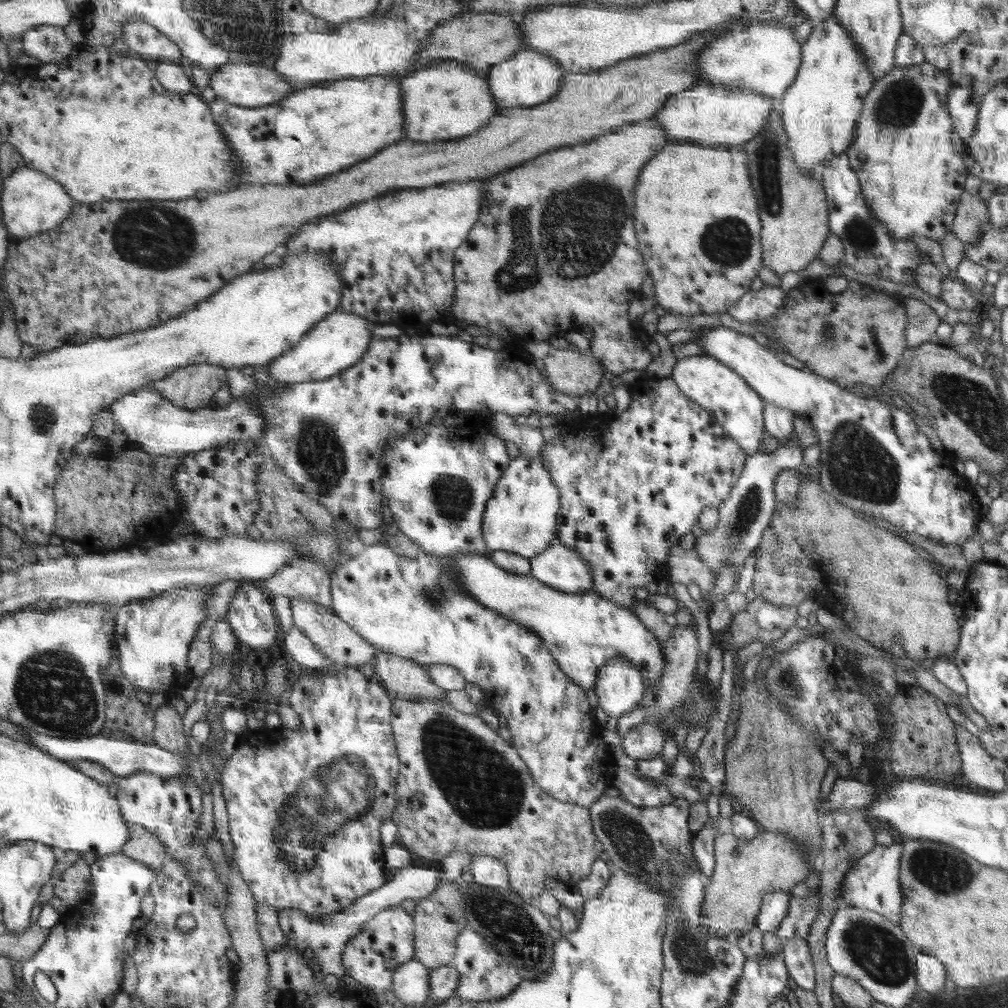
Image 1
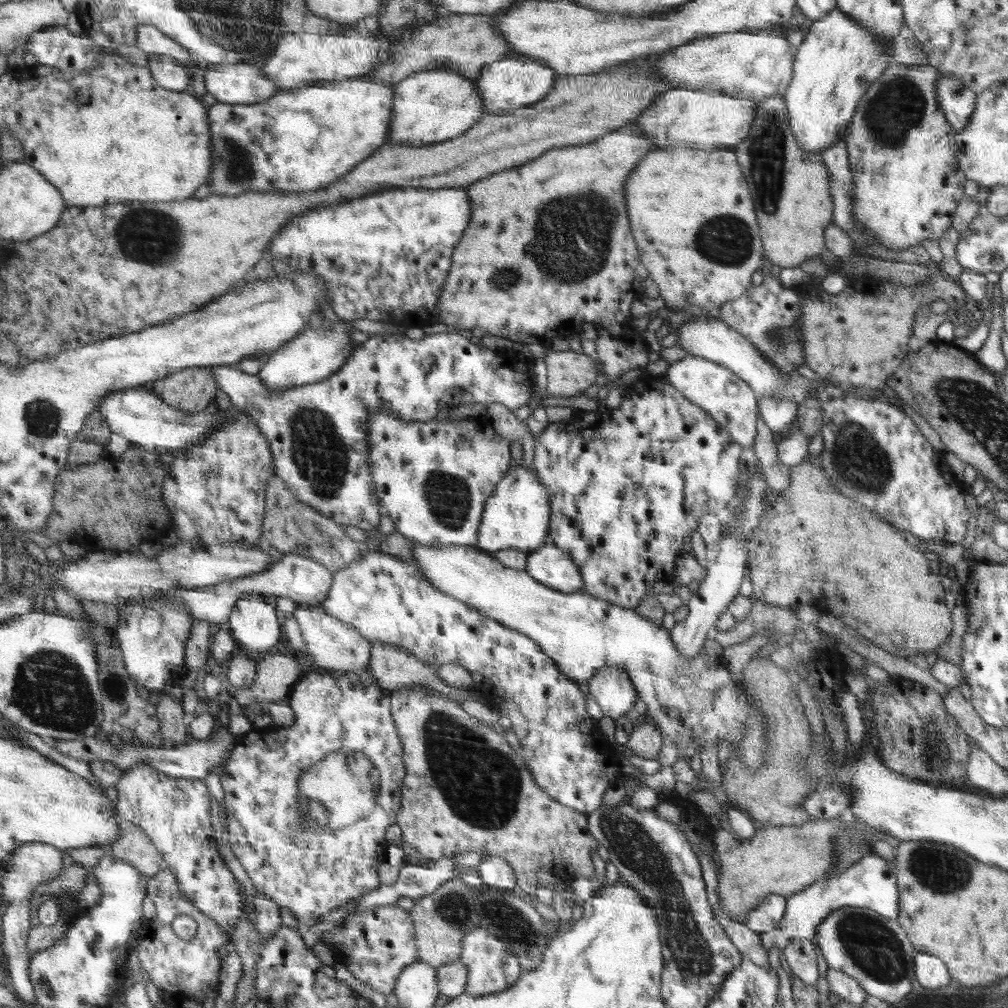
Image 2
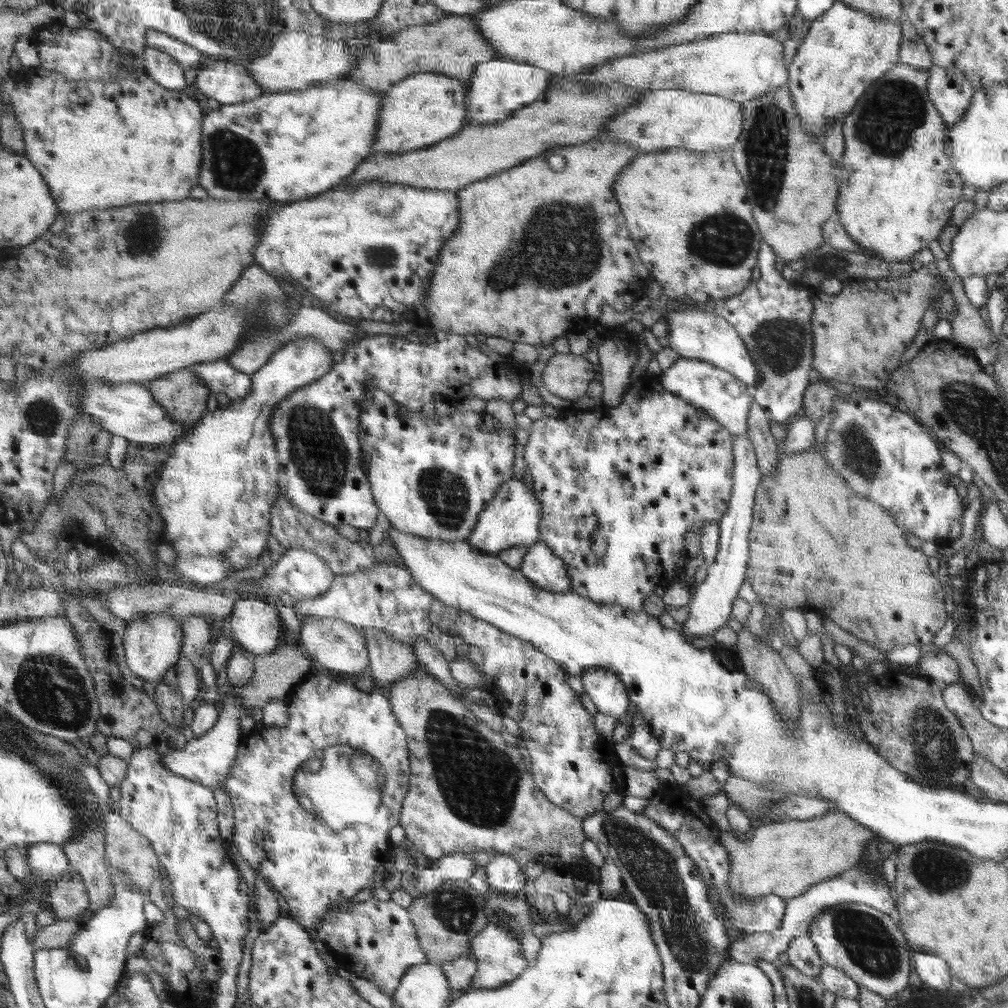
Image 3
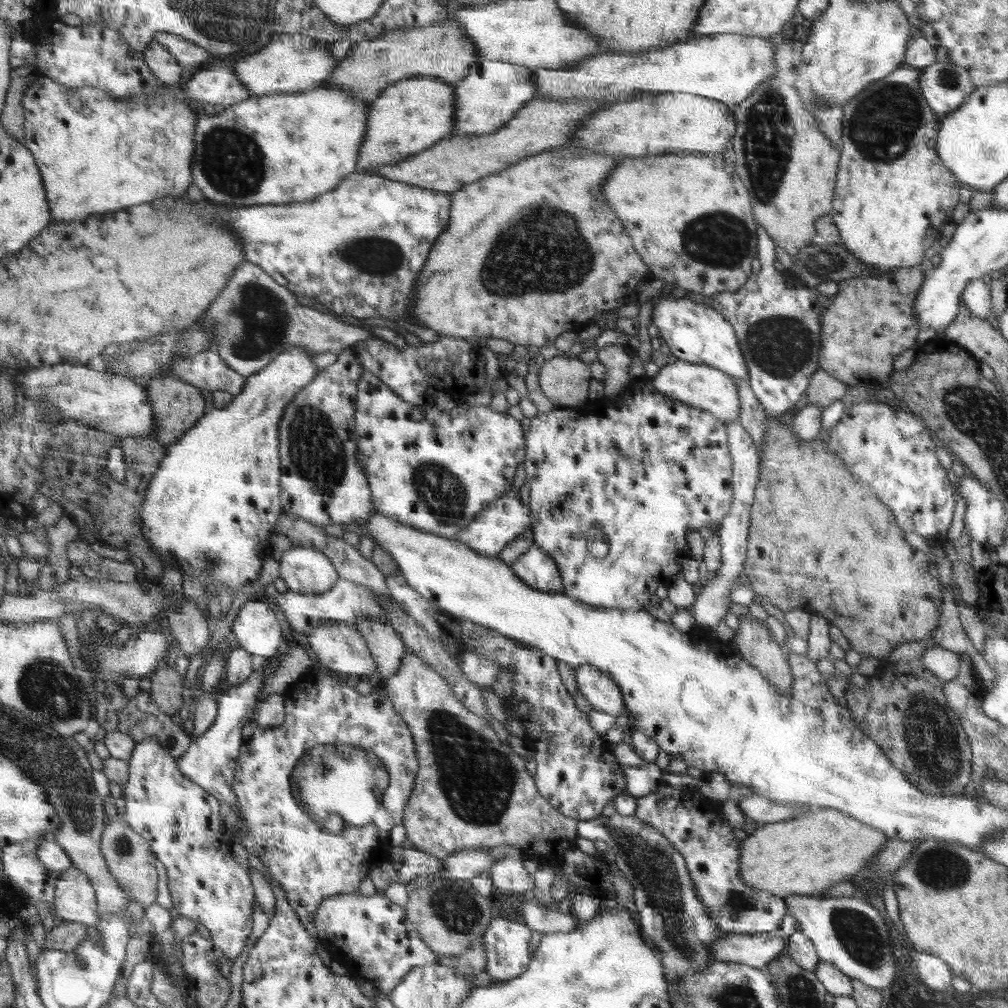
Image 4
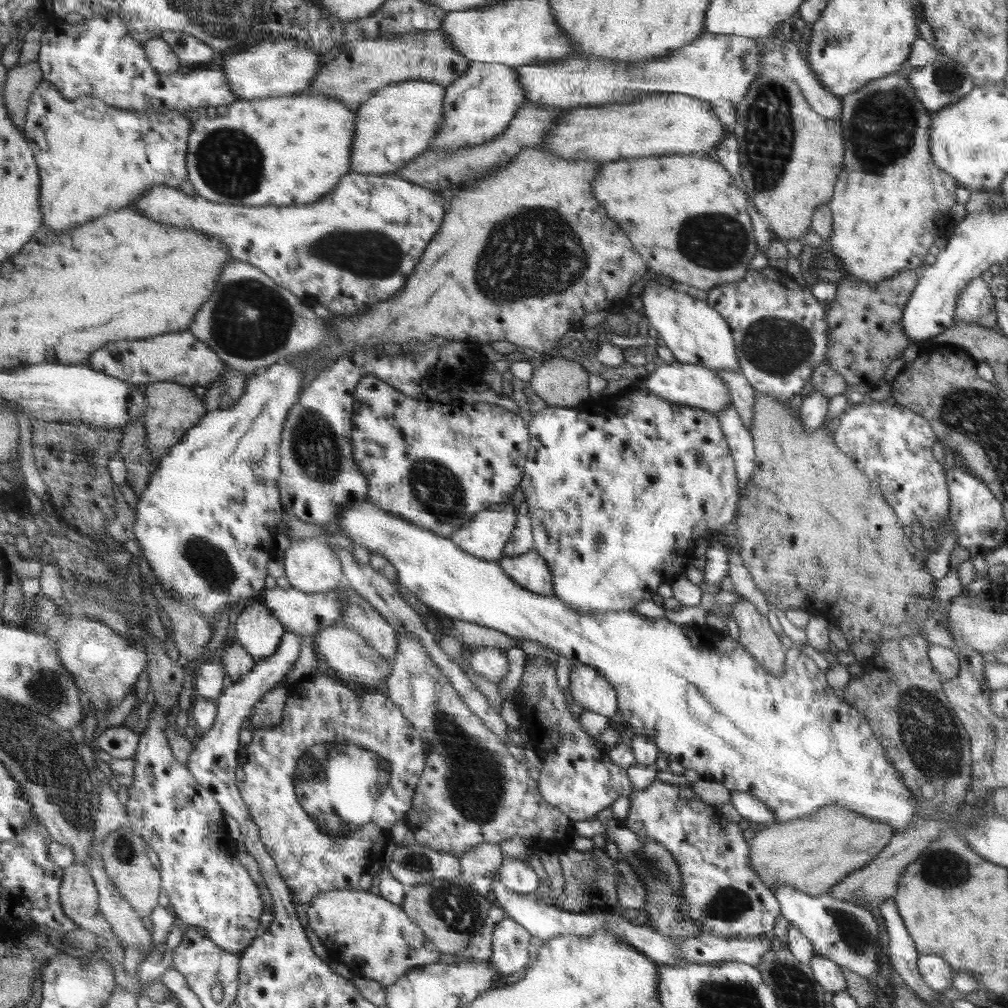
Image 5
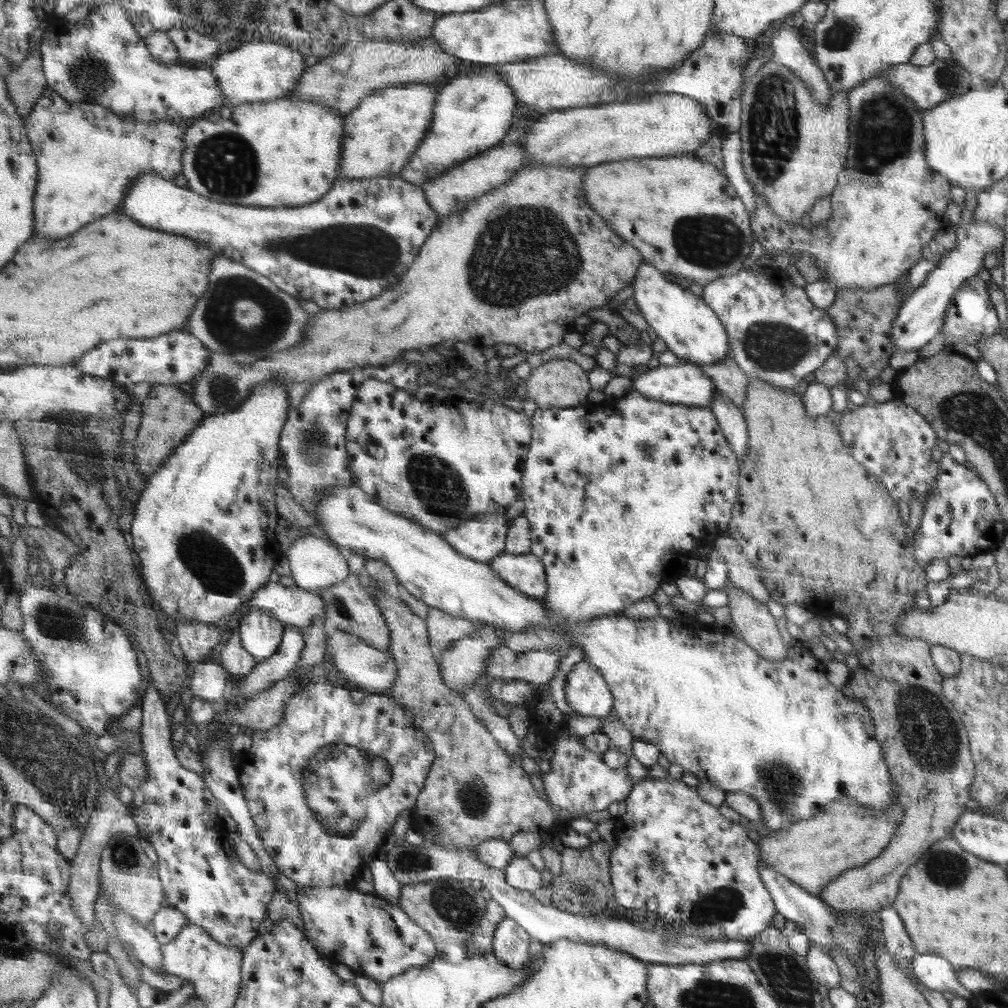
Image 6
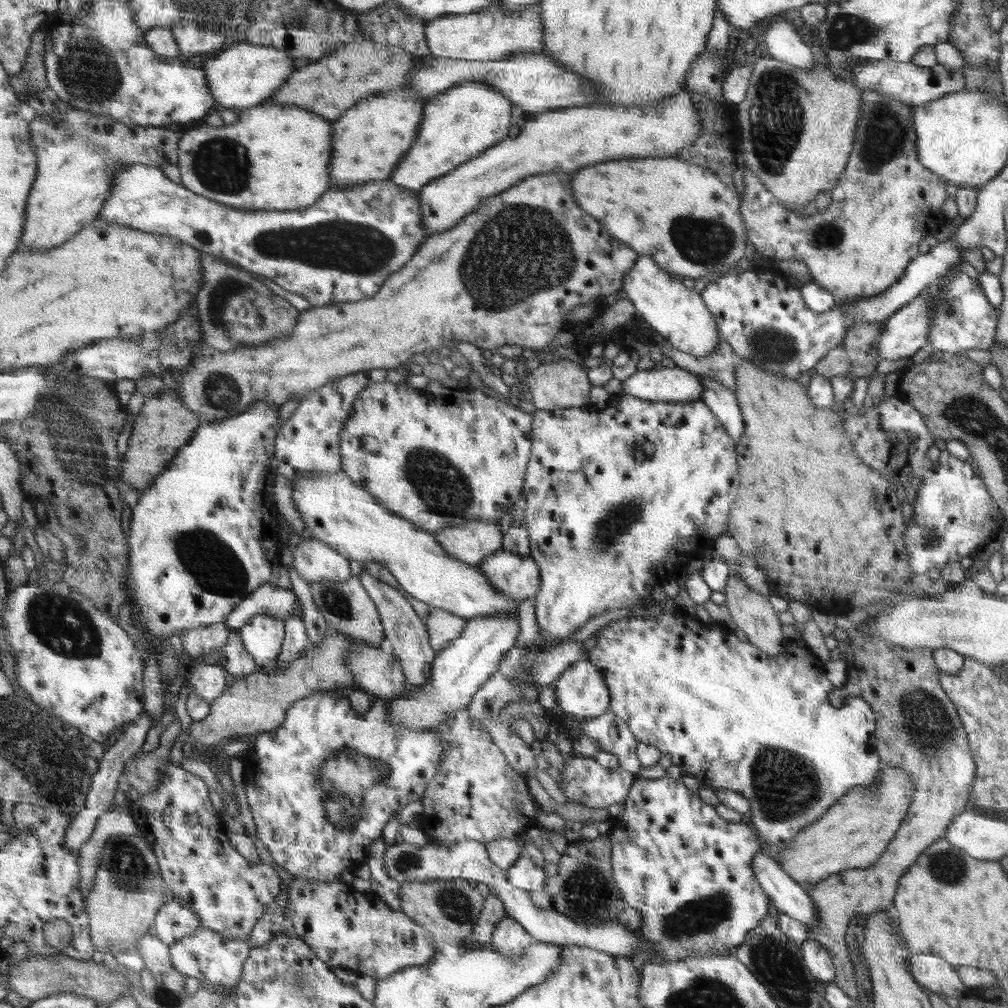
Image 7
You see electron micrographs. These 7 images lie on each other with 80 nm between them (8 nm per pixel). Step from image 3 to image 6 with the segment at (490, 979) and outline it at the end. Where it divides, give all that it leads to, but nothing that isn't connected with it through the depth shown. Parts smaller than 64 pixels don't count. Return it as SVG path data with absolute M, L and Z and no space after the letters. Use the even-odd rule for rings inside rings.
M505 916L494 932L493 953L506 966L518 970L529 960L530 940L515 920Z

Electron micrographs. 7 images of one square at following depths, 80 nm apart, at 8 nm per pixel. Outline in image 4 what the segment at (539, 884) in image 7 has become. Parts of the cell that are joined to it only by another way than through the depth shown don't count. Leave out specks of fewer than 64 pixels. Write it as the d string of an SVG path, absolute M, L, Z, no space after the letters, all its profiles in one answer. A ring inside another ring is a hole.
M511 855L492 864L490 878L495 893L501 896L530 895L534 886L534 878L523 866L524 859L520 855Z

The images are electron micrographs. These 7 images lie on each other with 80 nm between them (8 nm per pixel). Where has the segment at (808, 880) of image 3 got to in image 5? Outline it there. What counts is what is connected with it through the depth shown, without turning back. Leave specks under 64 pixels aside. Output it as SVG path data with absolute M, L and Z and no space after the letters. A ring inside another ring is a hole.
M828 805L806 817L790 820L784 824L772 822L766 824L765 829L756 831L750 844L750 866L762 884L771 891L774 890L774 887L790 886L790 888L796 888L810 895L822 895L829 893L830 889L839 885L839 882L849 874L865 868L889 844L893 835L893 828L886 823L866 818L840 805Z

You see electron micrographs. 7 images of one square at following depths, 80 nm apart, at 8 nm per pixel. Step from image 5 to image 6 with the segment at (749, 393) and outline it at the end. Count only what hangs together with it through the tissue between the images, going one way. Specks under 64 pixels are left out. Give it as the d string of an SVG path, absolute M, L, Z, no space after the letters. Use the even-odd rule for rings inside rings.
M730 352L724 361L716 361L714 364L698 365L705 374L713 378L718 392L730 398L739 408L744 406L748 381L745 371L741 369L732 358Z

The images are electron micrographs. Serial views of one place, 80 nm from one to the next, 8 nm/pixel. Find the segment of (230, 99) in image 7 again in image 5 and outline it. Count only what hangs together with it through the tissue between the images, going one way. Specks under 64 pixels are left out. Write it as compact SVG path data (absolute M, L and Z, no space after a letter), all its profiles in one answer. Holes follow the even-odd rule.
M282 38L274 42L256 44L244 52L232 54L220 64L233 94L242 100L294 95L309 88L310 81L322 70L319 55L308 47L302 47L294 39Z

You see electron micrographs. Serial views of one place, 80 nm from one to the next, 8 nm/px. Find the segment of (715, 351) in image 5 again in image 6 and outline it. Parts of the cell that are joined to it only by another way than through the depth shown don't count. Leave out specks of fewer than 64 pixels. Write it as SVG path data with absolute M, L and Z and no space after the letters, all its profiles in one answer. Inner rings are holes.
M650 263L640 266L632 282L632 290L640 314L654 328L657 336L664 340L667 350L671 350L680 360L698 365L712 365L728 357L731 348L728 331L704 298L672 283L664 277L663 271Z

